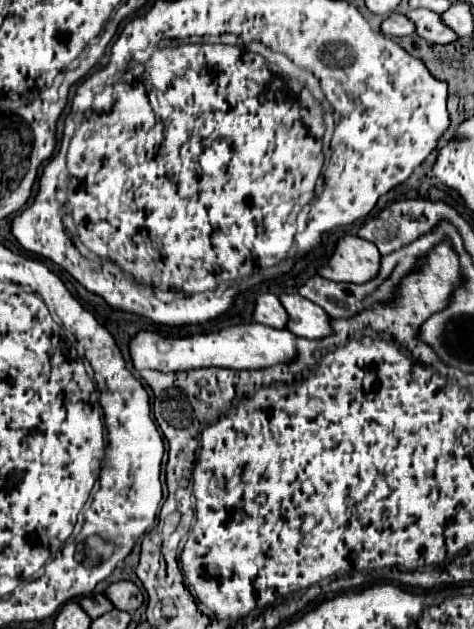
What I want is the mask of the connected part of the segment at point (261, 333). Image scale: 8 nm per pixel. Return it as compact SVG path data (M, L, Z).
M257 322L225 326L213 332L191 334L185 338L167 338L161 336L159 332L139 330L131 338L129 350L131 350L133 366L137 370L151 368L161 372L177 372L177 370L191 370L203 366L219 366L231 370L261 370L275 366L279 362L291 362L297 354L295 336L289 334L289 330L277 330Z

